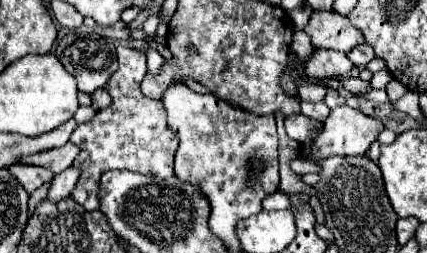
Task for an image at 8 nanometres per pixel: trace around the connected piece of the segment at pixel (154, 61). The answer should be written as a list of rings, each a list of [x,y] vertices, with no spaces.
[[[148,47],[146,49],[146,61],[148,61],[148,75],[158,75],[162,69],[162,63],[164,63],[162,55],[156,49]]]

